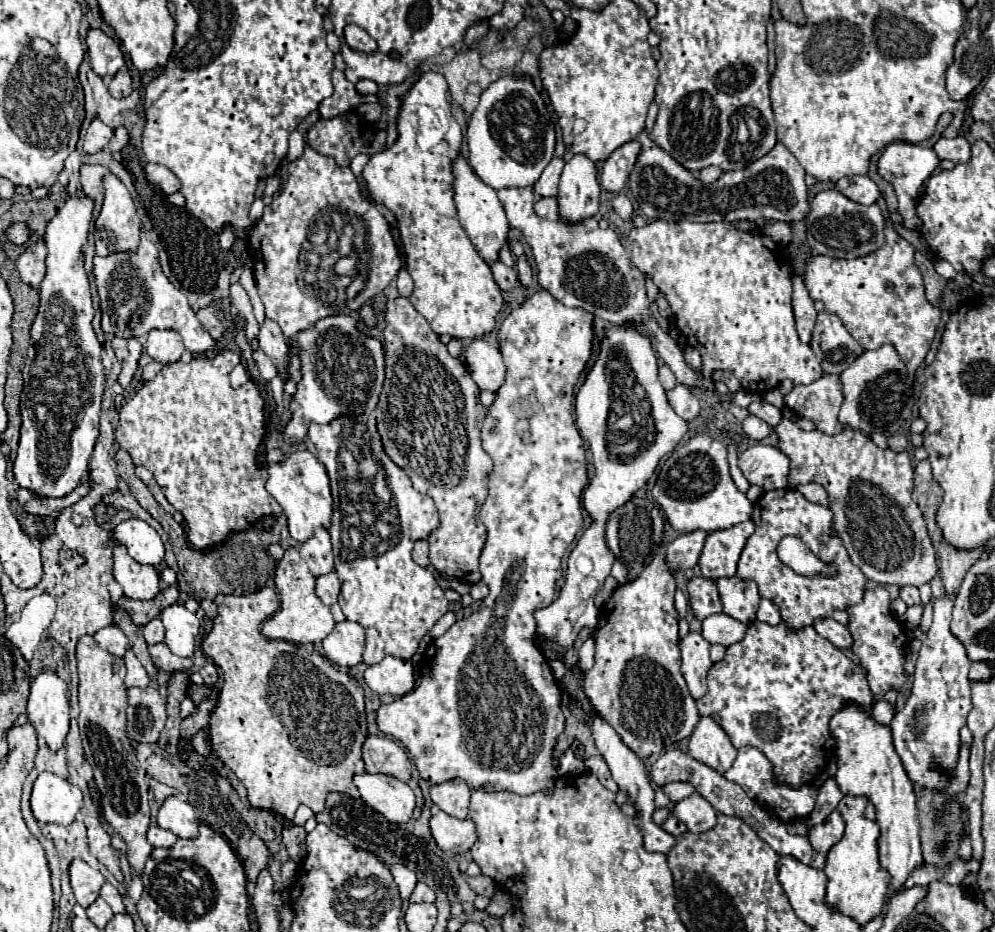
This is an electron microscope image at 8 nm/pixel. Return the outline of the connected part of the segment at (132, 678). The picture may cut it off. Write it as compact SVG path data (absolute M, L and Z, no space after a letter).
M131 649L125 651L125 667L127 667L127 677L125 677L125 687L147 687L149 685L149 675L143 669L141 661L135 657L135 653Z

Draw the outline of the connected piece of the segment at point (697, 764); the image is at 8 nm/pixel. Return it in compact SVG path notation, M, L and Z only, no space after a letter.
M675 749L675 751L665 751L665 753L653 763L653 767L651 767L651 771L649 771L649 777L651 777L651 781L653 781L655 785L659 785L659 787L663 787L663 785L667 785L667 783L671 783L671 781L687 781L687 783L691 783L691 785L697 789L697 793L701 793L701 795L715 807L715 811L719 811L719 813L723 813L723 815L739 817L741 821L745 821L745 823L747 823L753 831L757 831L757 835L759 835L763 841L767 841L779 855L781 855L781 853L793 855L795 859L799 859L799 861L805 863L805 865L811 865L811 867L815 867L815 869L823 869L823 865L825 865L825 855L823 855L823 853L817 853L817 851L811 847L811 843L809 843L807 837L789 835L787 829L785 829L785 825L783 825L781 821L777 821L777 817L773 819L773 817L771 817L765 809L761 809L753 799L749 799L747 793L745 793L737 783L727 781L721 773L713 771L713 769L707 767L705 763L693 759L691 755L687 755L687 753L679 751L679 749Z

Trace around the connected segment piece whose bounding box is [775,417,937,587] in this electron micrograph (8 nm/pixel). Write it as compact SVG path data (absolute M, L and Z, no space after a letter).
M783 417L775 427L779 435L779 449L789 457L789 487L805 485L815 481L823 485L829 493L829 507L835 513L835 531L845 543L851 561L863 571L863 575L879 585L915 585L921 587L929 583L937 573L937 555L931 545L925 521L917 503L911 499L913 493L913 465L907 451L893 453L891 449L879 449L867 435L857 429L847 427L839 435L825 435L821 431L803 431L791 419Z

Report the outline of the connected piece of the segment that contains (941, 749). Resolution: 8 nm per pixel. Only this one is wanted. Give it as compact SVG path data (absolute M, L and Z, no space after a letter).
M941 595L937 599L933 609L933 623L917 657L911 695L907 697L903 709L893 715L889 725L893 731L895 749L913 785L937 791L943 791L949 785L949 773L953 773L957 767L961 749L959 731L971 711L971 683L967 679L971 661L965 657L965 647L961 641L949 633L953 597L955 595Z

